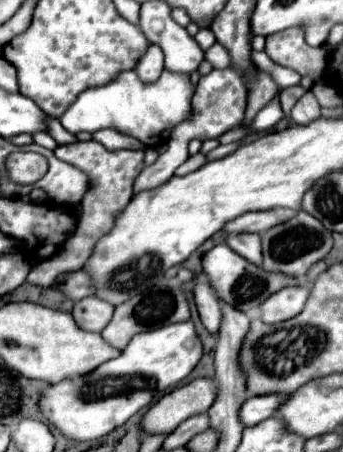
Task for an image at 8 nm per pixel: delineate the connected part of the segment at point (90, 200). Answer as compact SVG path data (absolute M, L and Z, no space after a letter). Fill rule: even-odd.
M93 139L57 147L55 157L65 161L65 163L71 163L73 167L79 167L91 179L91 191L87 191L87 195L83 195L83 203L81 203L83 205L83 215L77 223L75 235L69 237L53 257L41 261L37 267L33 267L29 271L27 281L33 283L33 285L41 285L41 287L49 287L59 273L79 271L83 267L83 263L89 257L95 241L111 229L115 213L119 213L129 203L129 199L133 197L131 195L133 181L145 167L143 165L143 151L109 151Z

